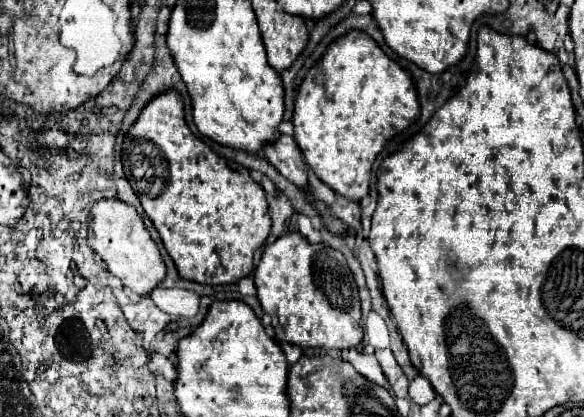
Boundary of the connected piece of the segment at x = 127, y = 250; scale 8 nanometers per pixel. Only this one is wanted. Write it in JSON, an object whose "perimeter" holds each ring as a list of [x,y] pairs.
{"perimeter":[[[100,199],[90,211],[88,245],[102,257],[108,271],[122,281],[124,287],[138,295],[148,295],[166,275],[164,259],[152,241],[142,217],[136,209],[120,199]]]}

